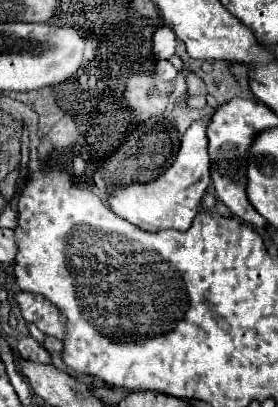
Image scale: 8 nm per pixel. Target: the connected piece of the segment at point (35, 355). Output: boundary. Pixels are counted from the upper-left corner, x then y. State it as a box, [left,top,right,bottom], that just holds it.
[16,336,50,364]

